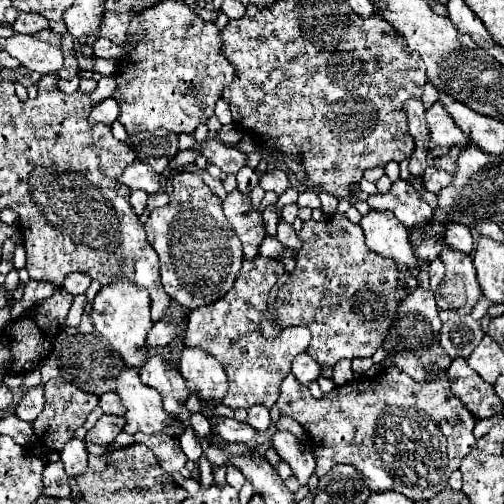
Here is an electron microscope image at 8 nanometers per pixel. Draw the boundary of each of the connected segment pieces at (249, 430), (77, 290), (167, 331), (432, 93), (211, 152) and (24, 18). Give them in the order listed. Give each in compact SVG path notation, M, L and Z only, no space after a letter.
M218 416L216 420L216 426L214 426L214 432L224 440L224 442L250 442L254 436L256 436L256 430L246 424L246 422L238 422L234 418L224 418L224 416Z
M74 272L74 274L68 274L66 276L66 280L64 280L64 290L68 290L70 294L84 294L86 292L86 288L90 286L90 276L86 276L86 274L78 274L78 272Z
M156 322L152 328L150 328L150 332L148 332L148 336L146 336L146 346L148 348L162 348L162 346L168 346L176 336L178 336L178 332L182 332L184 330L184 326L174 326L174 324L170 324L170 322Z
M427 82L423 89L422 102L424 108L430 108L439 98L439 92L431 83Z
M208 138L208 142L198 148L202 150L202 156L208 162L216 164L226 174L236 174L240 168L246 166L246 160L248 160L248 156L244 152L236 150L234 146L226 146L214 138Z
M18 14L16 22L12 24L12 30L16 34L36 34L42 28L48 28L50 22L46 18L42 18L40 14Z

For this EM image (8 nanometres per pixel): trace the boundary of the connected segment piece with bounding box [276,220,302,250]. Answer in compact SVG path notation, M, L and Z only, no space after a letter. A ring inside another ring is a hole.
M280 220L280 224L278 224L278 234L276 234L276 238L284 244L284 246L290 246L290 248L294 248L294 250L298 250L302 244L300 244L300 240L298 240L298 236L296 236L296 232L294 232L294 228L288 224L288 222L284 222L284 220Z

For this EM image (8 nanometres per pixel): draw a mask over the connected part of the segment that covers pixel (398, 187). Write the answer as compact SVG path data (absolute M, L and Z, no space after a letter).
M406 180L394 182L388 194L368 196L366 202L376 210L390 210L406 226L406 230L422 224L432 216L432 208L418 196L414 186Z

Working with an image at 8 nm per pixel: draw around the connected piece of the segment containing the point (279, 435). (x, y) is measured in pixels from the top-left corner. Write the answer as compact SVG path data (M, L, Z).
M274 432L272 436L272 448L278 452L278 456L290 464L294 476L306 484L308 478L314 474L314 468L316 468L316 458L312 452L308 452L302 442L290 434L290 432Z

